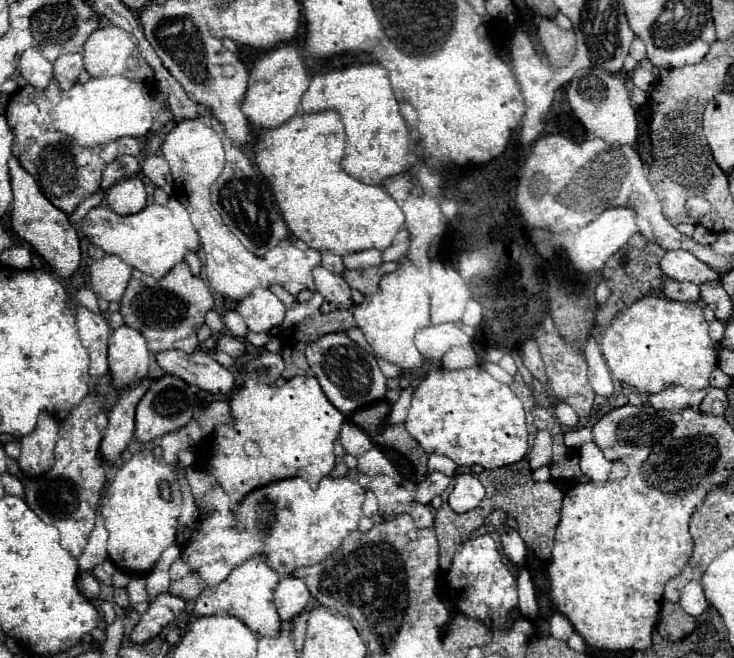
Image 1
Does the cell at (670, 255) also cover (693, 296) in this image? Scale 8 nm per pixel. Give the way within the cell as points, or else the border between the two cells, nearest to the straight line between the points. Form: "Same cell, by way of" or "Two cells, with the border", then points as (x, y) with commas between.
Two cells, with the border (667, 278), (672, 278), (677, 282), (690, 282), (696, 284), (697, 286)

